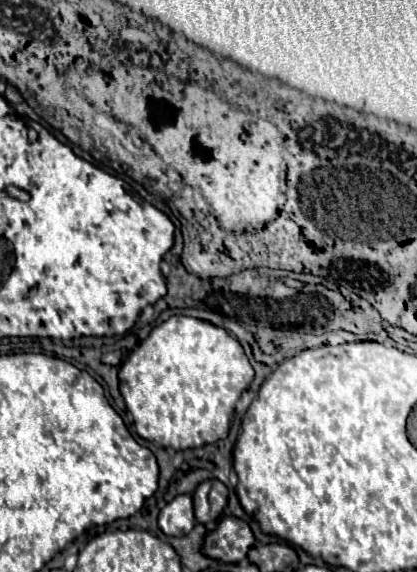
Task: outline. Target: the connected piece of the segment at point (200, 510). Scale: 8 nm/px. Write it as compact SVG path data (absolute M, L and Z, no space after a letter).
M219 479L203 481L193 491L195 519L203 523L209 531L211 527L215 527L225 507L227 507L227 487Z

